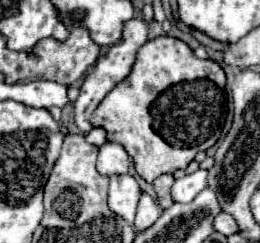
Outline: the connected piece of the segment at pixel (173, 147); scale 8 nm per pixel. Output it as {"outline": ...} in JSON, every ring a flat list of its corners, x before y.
{"outline":[[163,35,141,45,131,73,123,81,119,81,99,103,99,107,91,115,91,125,105,129,109,143,123,145,129,157,133,157,137,173,147,183,153,183,163,173,185,169,199,151,207,151,211,145,215,145,223,127,223,115,225,115,223,69,211,59,197,59,193,49,181,39]]}

